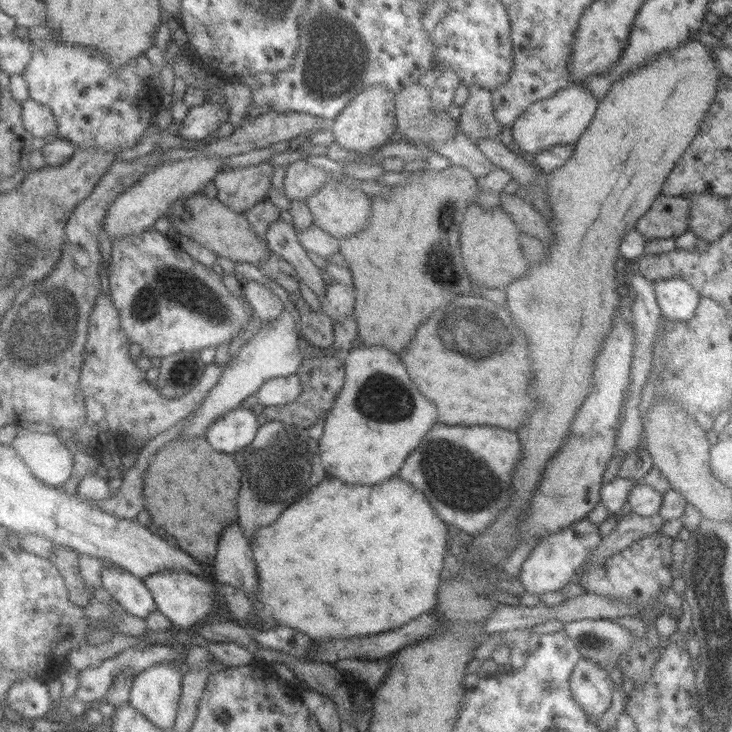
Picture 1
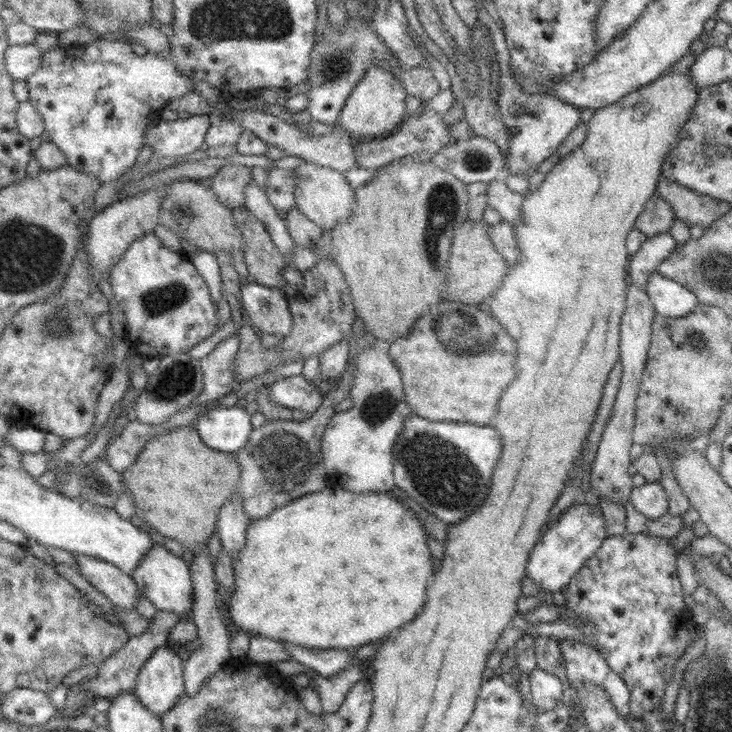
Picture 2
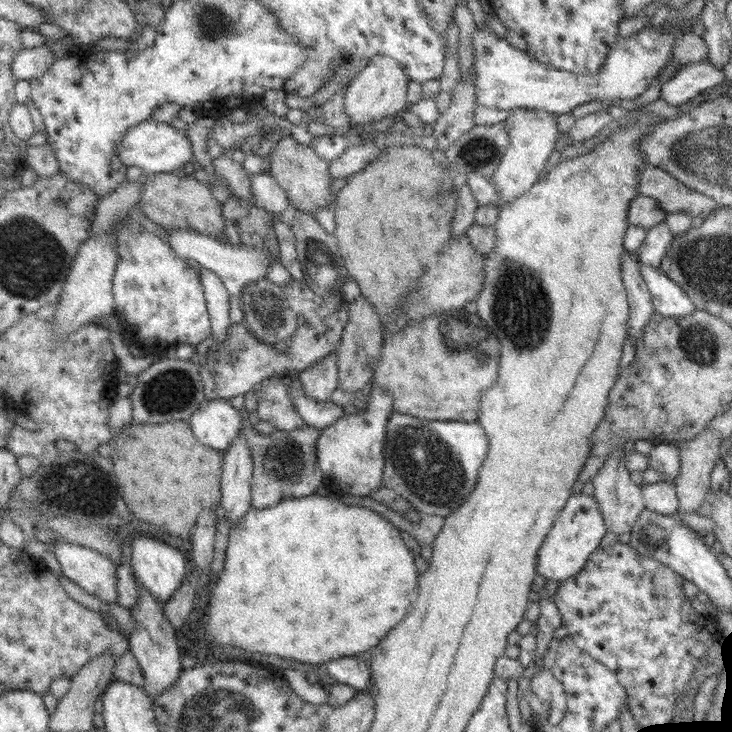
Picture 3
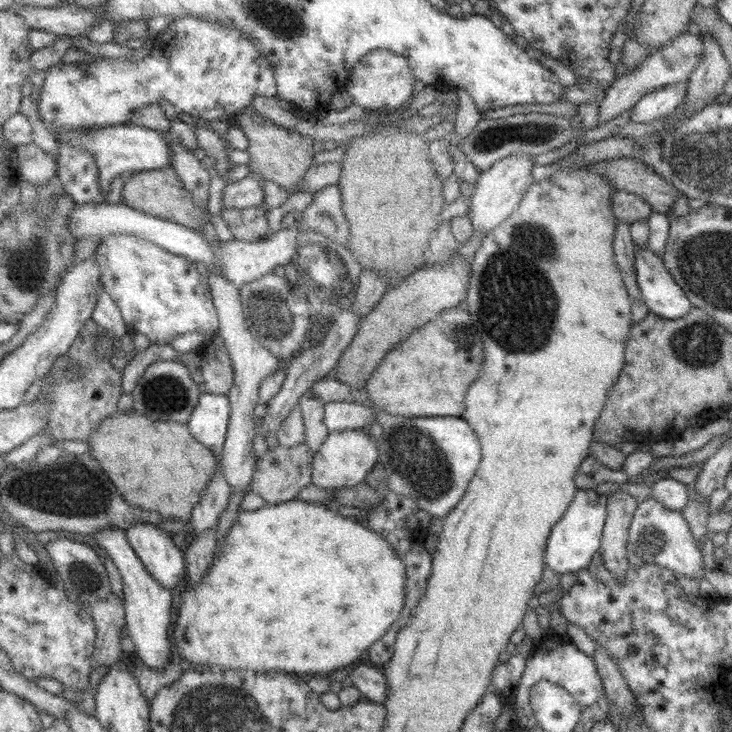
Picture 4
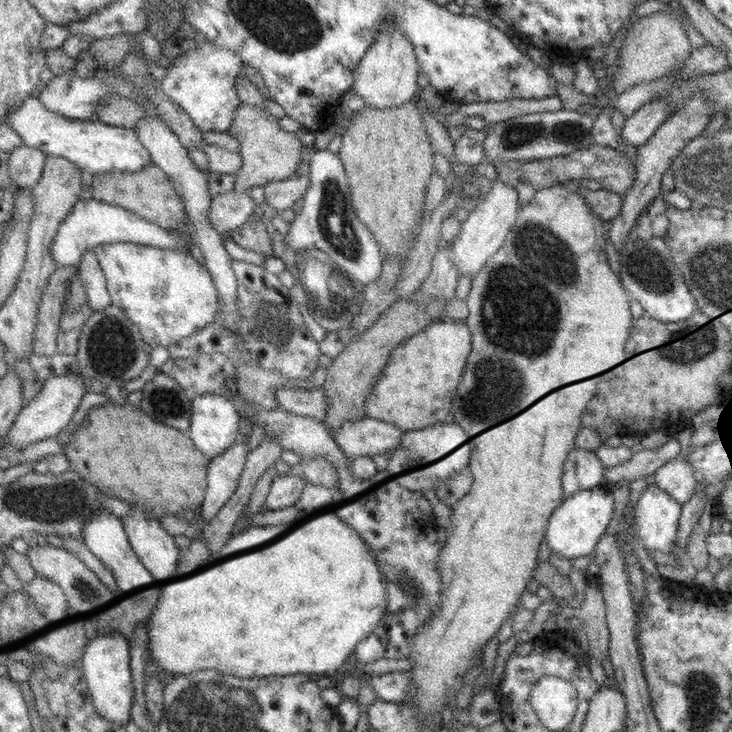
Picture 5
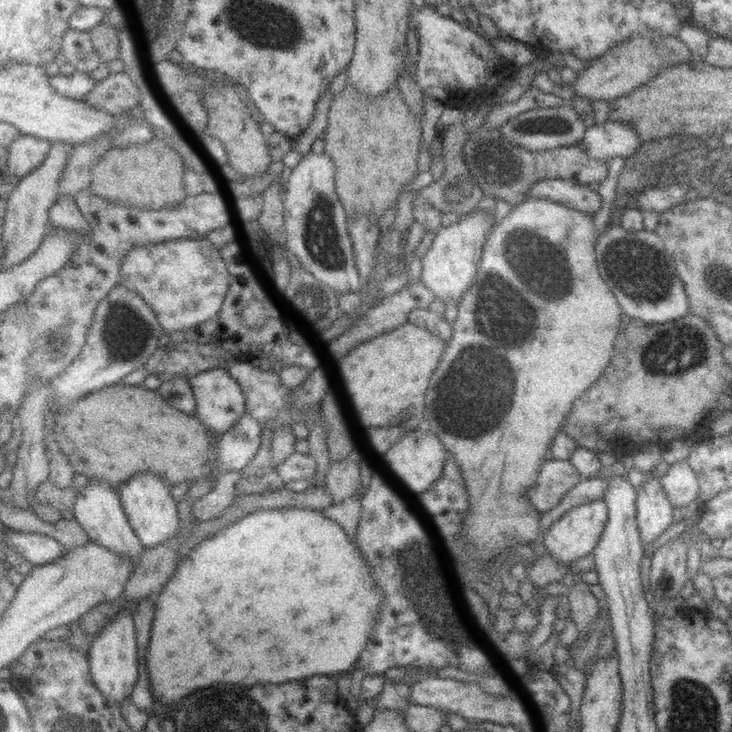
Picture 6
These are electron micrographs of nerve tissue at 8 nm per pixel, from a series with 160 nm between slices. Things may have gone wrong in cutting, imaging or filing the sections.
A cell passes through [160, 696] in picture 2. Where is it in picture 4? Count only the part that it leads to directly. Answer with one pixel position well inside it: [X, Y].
[149, 605]

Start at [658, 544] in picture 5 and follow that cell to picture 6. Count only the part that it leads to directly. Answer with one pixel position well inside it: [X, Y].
[654, 514]

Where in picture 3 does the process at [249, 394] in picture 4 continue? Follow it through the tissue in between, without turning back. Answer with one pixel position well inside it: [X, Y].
[238, 467]

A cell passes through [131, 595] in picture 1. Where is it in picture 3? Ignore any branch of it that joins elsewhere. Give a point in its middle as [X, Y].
[98, 574]

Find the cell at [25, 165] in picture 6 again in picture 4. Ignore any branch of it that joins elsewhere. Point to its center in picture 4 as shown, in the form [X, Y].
[38, 166]

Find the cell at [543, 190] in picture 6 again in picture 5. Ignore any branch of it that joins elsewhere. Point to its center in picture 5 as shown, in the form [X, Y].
[606, 204]

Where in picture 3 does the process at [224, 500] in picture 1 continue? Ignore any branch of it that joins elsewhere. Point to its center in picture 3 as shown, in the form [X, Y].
[168, 478]

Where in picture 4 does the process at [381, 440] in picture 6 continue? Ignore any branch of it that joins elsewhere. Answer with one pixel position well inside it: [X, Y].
[340, 417]

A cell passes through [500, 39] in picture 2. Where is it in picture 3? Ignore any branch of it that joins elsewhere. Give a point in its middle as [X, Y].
[532, 133]

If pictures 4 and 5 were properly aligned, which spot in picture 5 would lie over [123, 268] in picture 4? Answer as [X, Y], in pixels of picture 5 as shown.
[124, 271]

